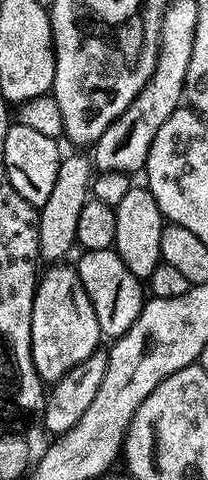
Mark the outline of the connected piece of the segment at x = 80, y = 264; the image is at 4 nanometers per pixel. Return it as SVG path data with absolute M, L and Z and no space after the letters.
M113 248L82 251L80 255L75 261L77 277L80 278L83 290L95 310L95 322L99 322L102 337L116 338L127 334L127 330L131 330L131 326L139 318L147 299L142 281L131 274L131 270L127 270L123 258L119 258L119 254Z

